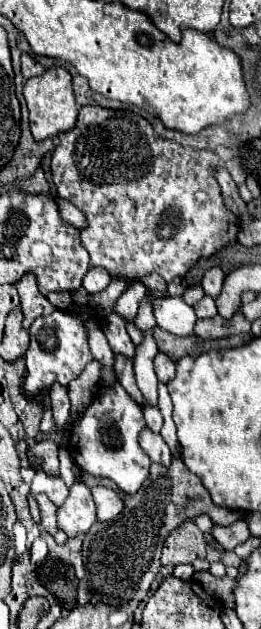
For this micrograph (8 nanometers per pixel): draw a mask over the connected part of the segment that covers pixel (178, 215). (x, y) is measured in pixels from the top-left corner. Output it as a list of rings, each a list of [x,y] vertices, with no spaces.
[[[91,105],[91,107],[81,107],[77,125],[73,129],[59,133],[59,147],[53,153],[51,173],[53,173],[53,183],[57,185],[59,197],[71,201],[77,209],[81,209],[87,215],[89,225],[87,225],[87,229],[81,231],[81,241],[83,241],[83,247],[89,251],[93,267],[105,267],[113,277],[125,277],[129,281],[133,281],[135,277],[143,277],[147,273],[159,273],[167,283],[171,283],[175,277],[185,275],[199,261],[199,257],[211,257],[211,255],[219,253],[223,247],[227,247],[231,243],[237,243],[237,231],[239,231],[241,221],[223,203],[221,189],[215,183],[215,177],[211,173],[213,167],[217,167],[217,165],[219,165],[219,157],[215,153],[211,153],[209,149],[183,147],[175,141],[163,139],[153,131],[151,123],[145,117],[141,117],[133,111],[115,111],[115,109],[105,109],[105,107]]]

